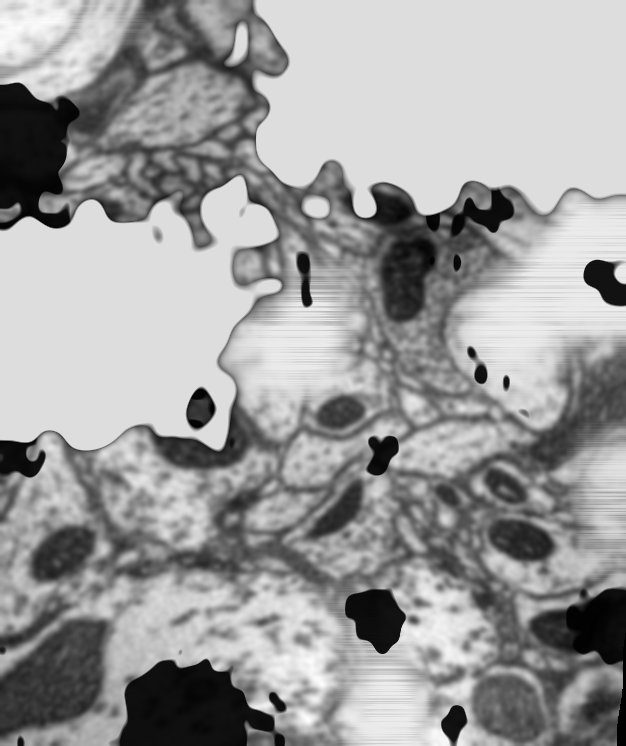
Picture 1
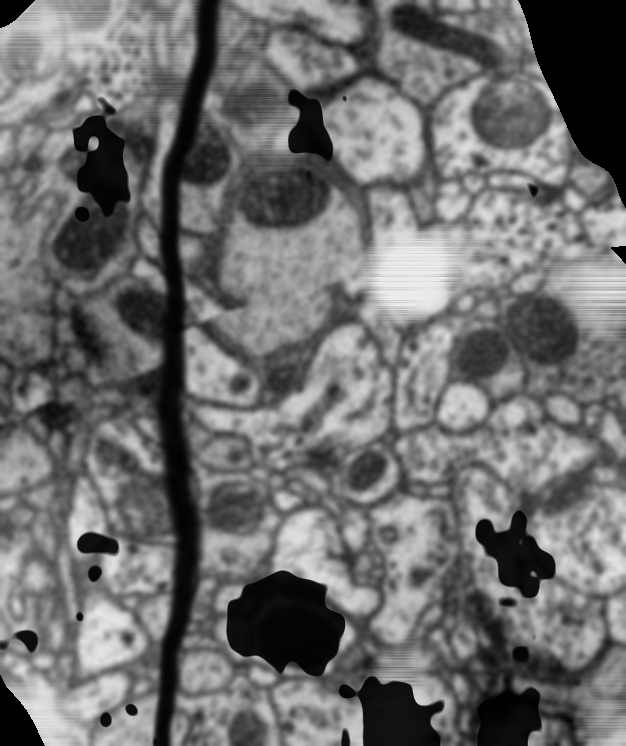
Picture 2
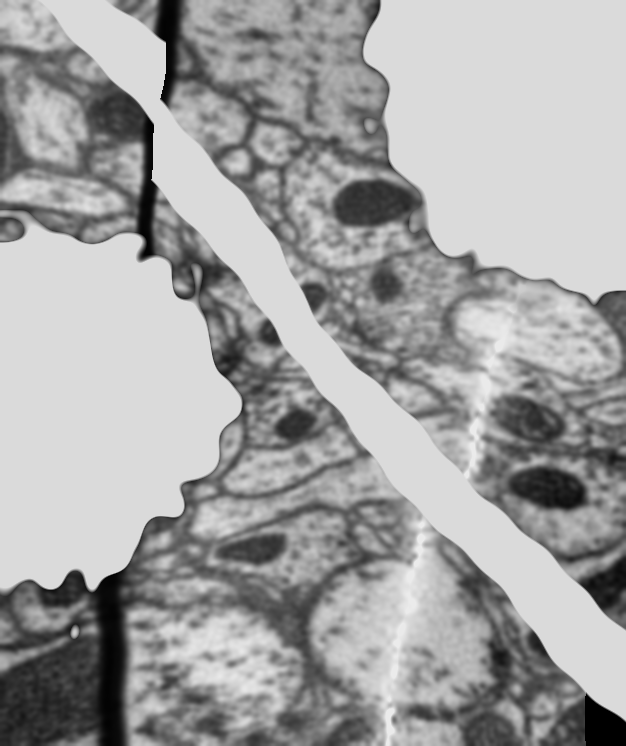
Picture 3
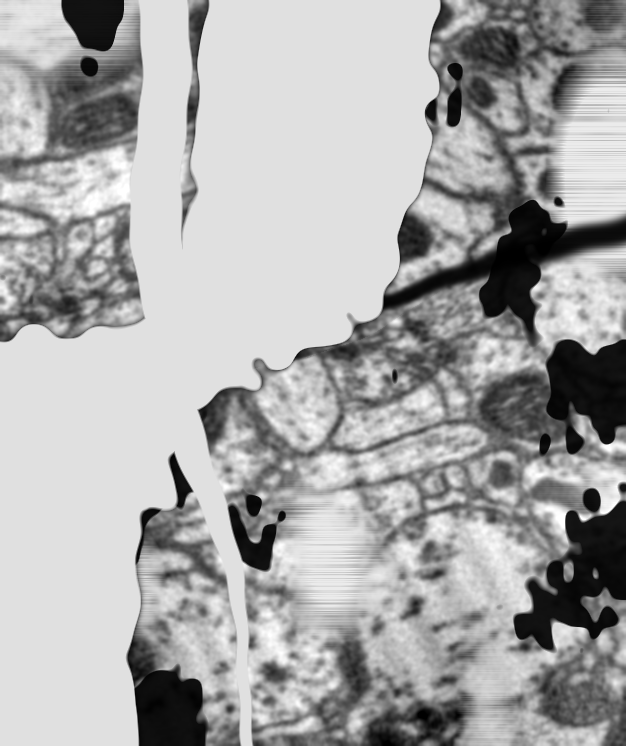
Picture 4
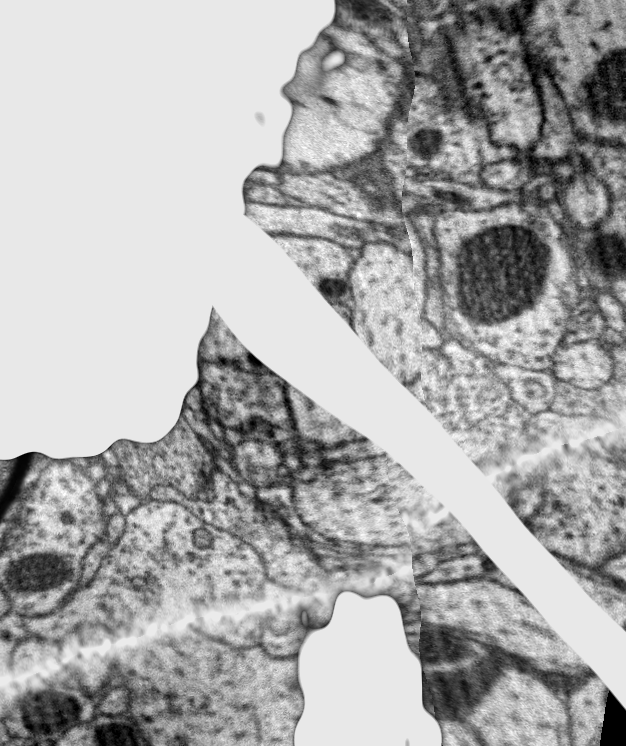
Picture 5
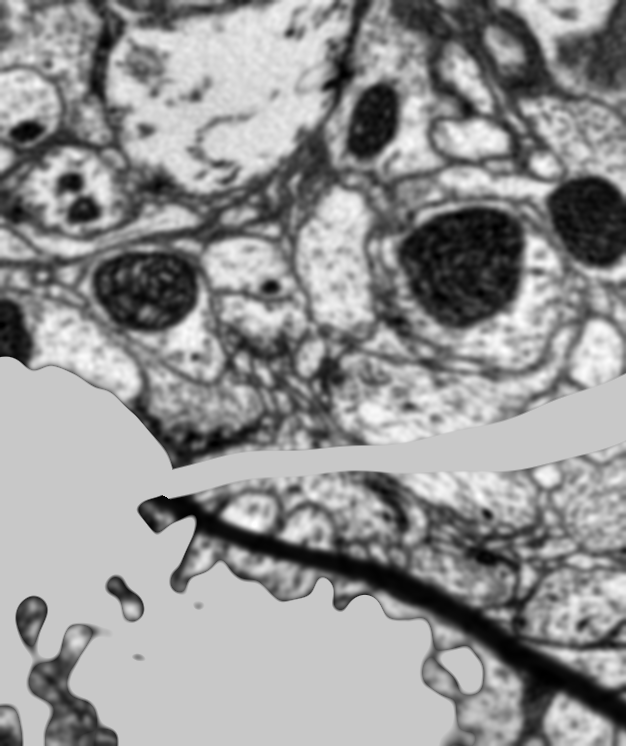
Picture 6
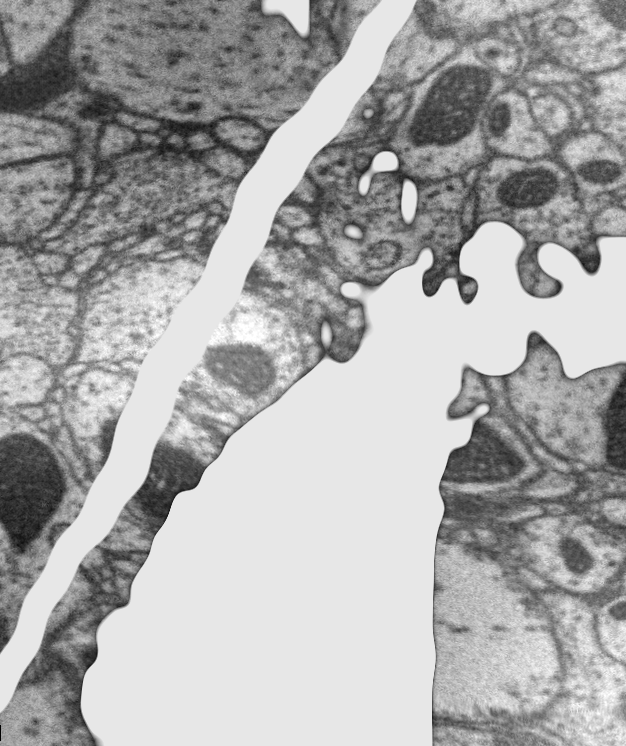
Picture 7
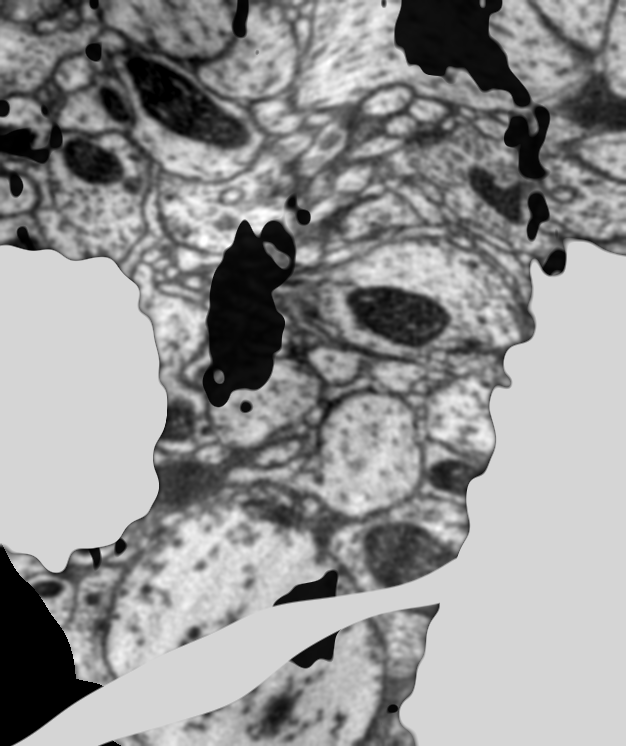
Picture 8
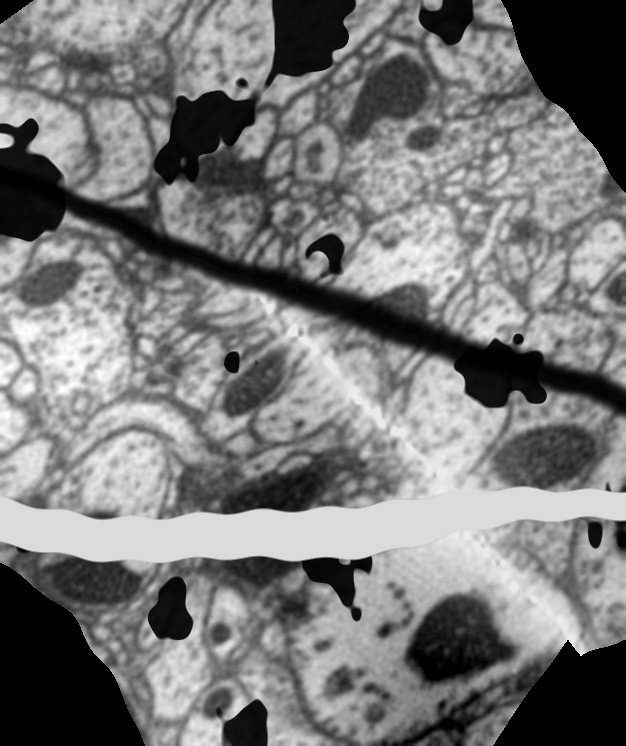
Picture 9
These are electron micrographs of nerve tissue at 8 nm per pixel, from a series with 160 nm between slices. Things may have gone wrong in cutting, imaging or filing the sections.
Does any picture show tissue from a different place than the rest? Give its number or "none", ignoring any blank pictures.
2

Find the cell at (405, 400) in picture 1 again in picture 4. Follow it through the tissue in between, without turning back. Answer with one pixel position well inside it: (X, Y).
(459, 399)

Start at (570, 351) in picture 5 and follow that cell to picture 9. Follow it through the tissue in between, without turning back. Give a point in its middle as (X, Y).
(591, 262)

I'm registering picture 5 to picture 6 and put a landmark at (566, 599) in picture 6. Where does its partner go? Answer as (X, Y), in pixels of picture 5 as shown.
(587, 508)

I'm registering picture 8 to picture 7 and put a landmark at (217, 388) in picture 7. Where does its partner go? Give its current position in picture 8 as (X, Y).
(431, 338)

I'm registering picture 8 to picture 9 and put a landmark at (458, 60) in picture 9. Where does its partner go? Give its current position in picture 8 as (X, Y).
(584, 184)

